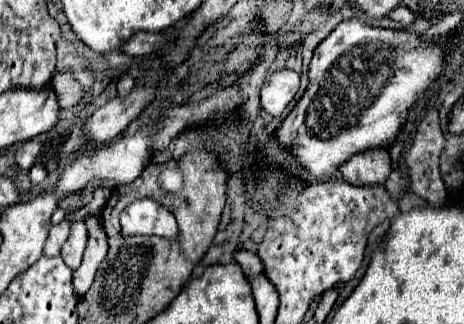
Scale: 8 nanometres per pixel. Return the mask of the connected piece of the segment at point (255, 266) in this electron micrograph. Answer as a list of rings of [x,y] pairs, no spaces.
[[[242,249],[242,251],[238,251],[238,253],[234,255],[234,259],[236,259],[236,263],[242,265],[242,269],[244,269],[244,273],[246,273],[248,279],[264,275],[262,265],[260,265],[260,257],[256,257],[256,253],[250,253],[250,251]]]

